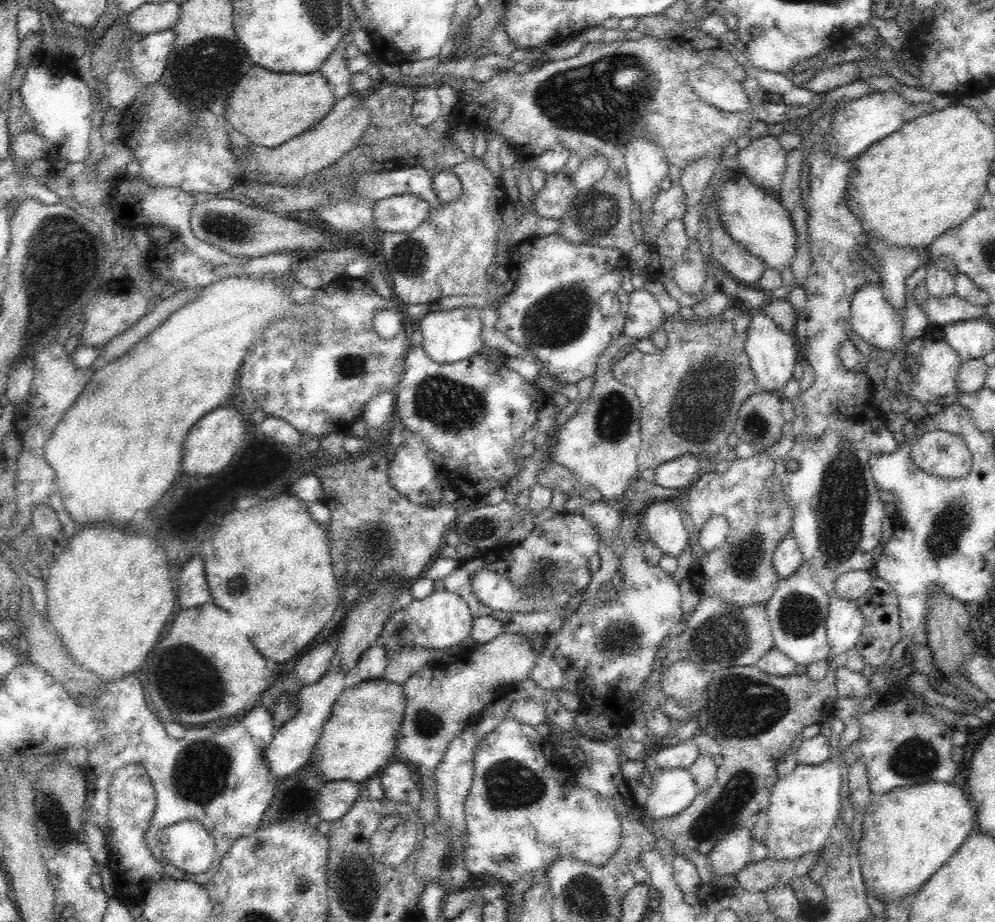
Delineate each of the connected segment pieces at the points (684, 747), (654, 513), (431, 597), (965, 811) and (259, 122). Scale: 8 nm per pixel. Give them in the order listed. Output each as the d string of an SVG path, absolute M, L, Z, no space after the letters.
M693 736L687 741L676 744L673 748L660 750L654 756L648 756L643 761L646 766L652 766L652 770L655 771L654 774L656 774L658 771L667 771L676 768L689 769L696 762L696 758L700 754L699 747Z
M654 501L643 512L639 524L642 539L651 540L664 554L677 557L688 544L689 534L673 501Z
M446 589L434 591L422 600L412 599L405 608L398 609L385 620L378 643L386 651L412 646L446 650L451 646L461 644L465 638L471 636L471 628L475 619L469 609L472 603Z
M928 781L912 787L894 787L886 791L874 803L876 808L868 814L863 814L863 834L859 842L857 857L867 890L872 891L882 902L915 894L927 882L928 877L946 863L961 847L961 844L973 834L972 824L974 824L974 814L976 814L974 806L970 806L967 793L962 792L952 783Z
M252 66L230 94L225 116L231 129L250 138L249 144L276 148L288 138L292 139L316 126L336 101L332 88L320 70L292 76L292 73L278 74Z

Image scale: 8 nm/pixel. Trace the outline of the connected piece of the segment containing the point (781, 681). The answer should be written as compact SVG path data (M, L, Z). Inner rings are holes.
M855 648L829 659L831 663L827 674L820 681L810 681L806 674L796 675L796 672L785 677L769 675L756 665L730 665L727 670L714 672L703 701L708 712L706 733L714 736L715 740L721 744L724 762L718 766L717 777L712 786L699 789L695 799L678 815L656 819L654 824L650 824L649 818L643 818L648 831L652 834L656 832L667 839L667 846L675 853L690 848L695 853L702 852L708 855L722 837L726 837L737 827L748 828L753 840L764 843L769 830L768 800L770 800L772 788L778 782L777 766L779 761L796 747L804 728L816 725L824 716L828 718L830 714L835 713L835 703L839 699L835 678L838 664L858 666L858 672L864 668L864 659Z

